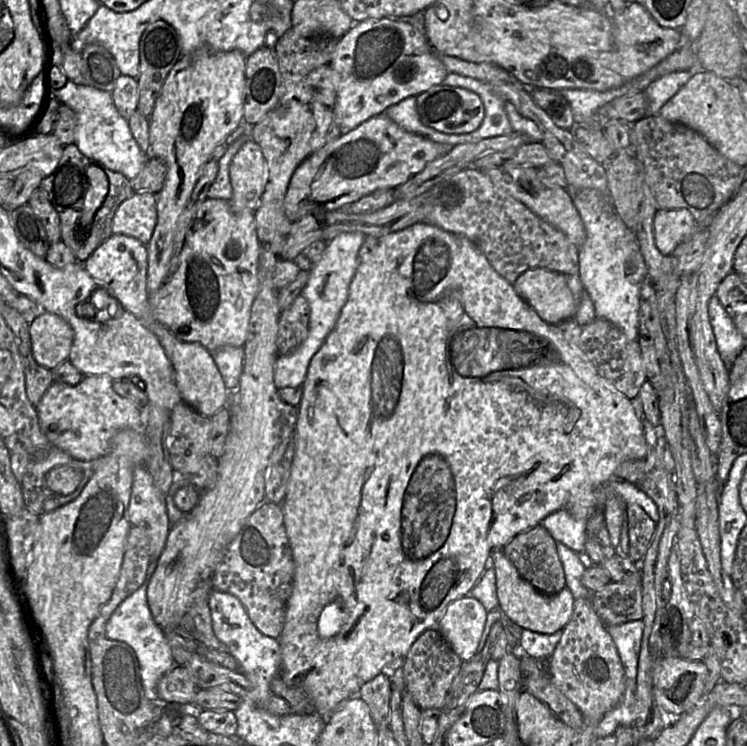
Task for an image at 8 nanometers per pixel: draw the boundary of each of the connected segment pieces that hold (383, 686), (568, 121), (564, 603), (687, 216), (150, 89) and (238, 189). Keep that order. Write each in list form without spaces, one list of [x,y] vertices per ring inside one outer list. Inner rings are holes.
[[[380,673],[362,685],[358,695],[368,706],[378,730],[389,728],[391,681]]]
[[[535,88],[532,92],[533,101],[562,129],[575,127],[574,117],[568,100],[553,89]]]
[[[502,549],[491,555],[490,566],[494,568],[496,574],[498,609],[504,616],[523,629],[537,633],[553,634],[562,631],[572,617],[575,602],[575,598],[568,588],[564,588],[553,595],[539,592],[521,577]]]
[[[658,209],[653,221],[655,244],[664,255],[670,255],[697,231],[697,220],[687,209]]]
[[[163,20],[150,23],[143,32],[139,43],[139,88],[138,110],[149,119],[155,107],[164,82],[181,57],[181,40],[177,31]]]
[[[252,139],[245,142],[233,156],[229,165],[230,181],[233,195],[229,201],[235,210],[255,211],[261,201],[264,184],[267,179],[267,169],[261,147]]]

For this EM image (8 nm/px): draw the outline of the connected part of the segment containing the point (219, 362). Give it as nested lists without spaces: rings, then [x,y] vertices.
[[[224,346],[210,351],[229,391],[235,391],[240,383],[244,364],[244,349]]]

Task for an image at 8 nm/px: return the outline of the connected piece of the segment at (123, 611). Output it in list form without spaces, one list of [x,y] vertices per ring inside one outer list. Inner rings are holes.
[[[146,579],[138,590],[116,608],[106,624],[105,635],[110,640],[126,643],[134,650],[139,662],[142,687],[147,699],[151,702],[162,702],[158,698],[156,686],[159,680],[175,666],[175,662],[166,632],[154,621],[147,603],[149,580]]]

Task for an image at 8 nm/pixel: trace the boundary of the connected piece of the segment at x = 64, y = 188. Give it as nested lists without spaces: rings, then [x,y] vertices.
[[[64,146],[55,170],[40,185],[60,217],[61,241],[83,264],[91,254],[113,235],[112,224],[118,207],[134,194],[131,180],[85,156],[76,146]]]

